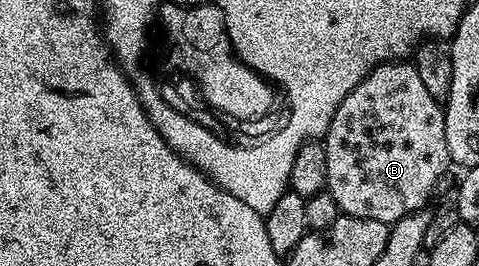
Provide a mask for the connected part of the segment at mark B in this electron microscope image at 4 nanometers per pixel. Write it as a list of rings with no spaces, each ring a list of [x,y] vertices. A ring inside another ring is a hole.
[[[413,63],[377,64],[336,106],[332,122],[324,137],[328,158],[325,191],[336,198],[339,213],[356,218],[376,218],[376,222],[393,225],[400,218],[427,207],[438,179],[451,167],[448,142],[444,138],[446,114],[443,105],[424,86]]]

